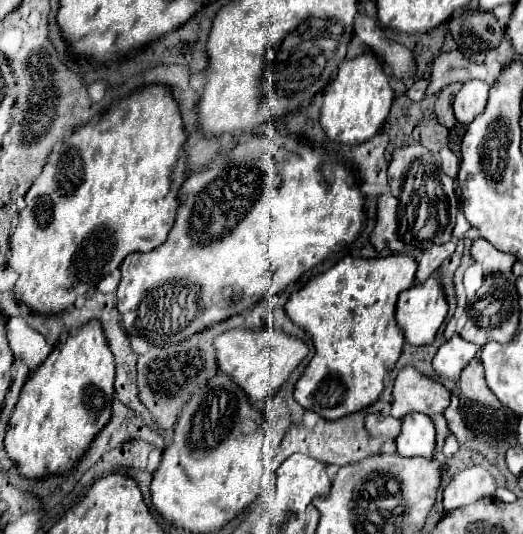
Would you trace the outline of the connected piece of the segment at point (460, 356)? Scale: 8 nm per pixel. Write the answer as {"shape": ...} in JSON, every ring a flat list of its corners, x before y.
{"shape":[[452,335,446,343,440,345,434,357,434,369,440,377,452,379,458,383,462,369,476,357,478,345,462,339,460,335]]}

